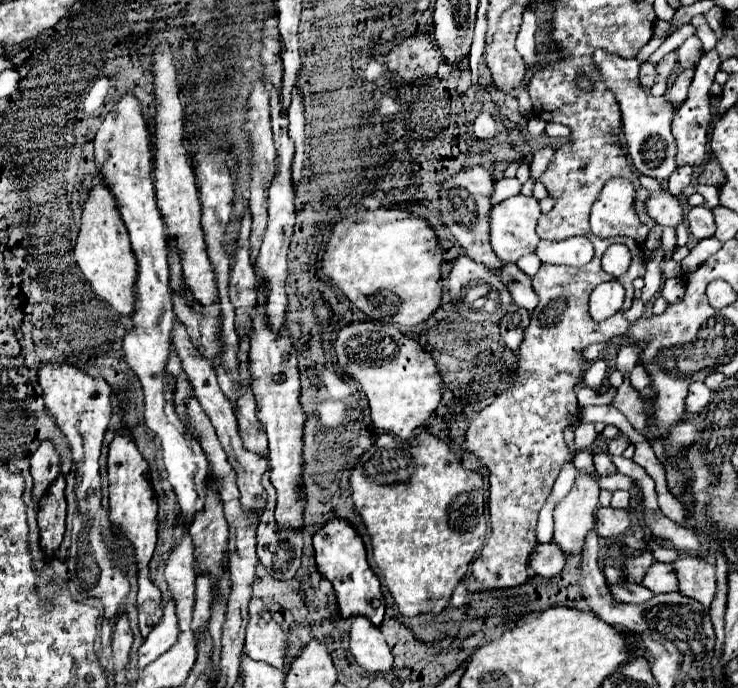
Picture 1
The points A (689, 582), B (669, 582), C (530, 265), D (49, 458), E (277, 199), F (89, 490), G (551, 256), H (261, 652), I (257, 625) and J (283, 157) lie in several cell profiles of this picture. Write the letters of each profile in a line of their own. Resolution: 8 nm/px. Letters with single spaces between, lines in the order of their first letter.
A
B
C
D
E J
F
G
H I

